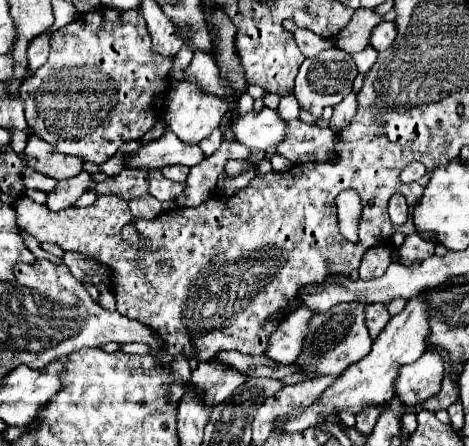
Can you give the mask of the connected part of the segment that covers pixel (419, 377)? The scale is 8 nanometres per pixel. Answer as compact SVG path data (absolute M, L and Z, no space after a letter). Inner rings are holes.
M428 348L416 362L400 368L394 394L400 396L406 406L418 406L420 402L432 398L432 394L440 392L442 380L444 360L438 350Z

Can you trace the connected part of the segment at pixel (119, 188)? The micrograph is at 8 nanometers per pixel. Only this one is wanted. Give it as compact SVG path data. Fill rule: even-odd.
M122 170L110 182L94 182L90 188L98 190L98 194L114 192L124 200L132 196L142 196L148 192L148 174L150 170Z

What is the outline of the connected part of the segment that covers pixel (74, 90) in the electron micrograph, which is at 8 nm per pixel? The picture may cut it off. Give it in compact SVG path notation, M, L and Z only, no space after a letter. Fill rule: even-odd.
M100 6L94 12L80 14L74 22L52 36L50 56L44 66L20 84L20 96L26 100L26 122L34 134L52 142L58 152L74 154L86 162L110 160L122 142L140 140L162 116L162 104L168 92L168 74L174 58L164 58L152 50L146 26L136 10L116 10Z

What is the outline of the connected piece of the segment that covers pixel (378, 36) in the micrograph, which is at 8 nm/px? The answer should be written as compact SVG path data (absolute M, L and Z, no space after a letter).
M380 22L380 24L372 30L372 36L370 36L370 44L372 44L378 52L386 50L394 40L396 40L396 24L394 24L394 22Z

